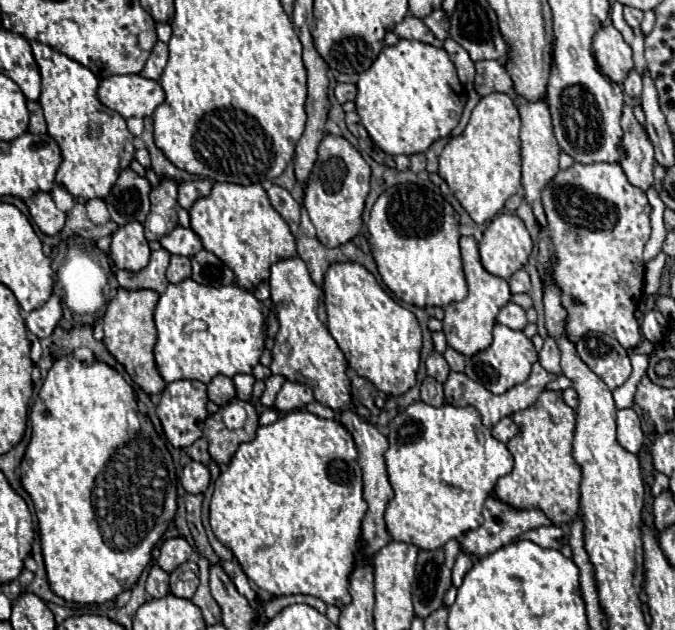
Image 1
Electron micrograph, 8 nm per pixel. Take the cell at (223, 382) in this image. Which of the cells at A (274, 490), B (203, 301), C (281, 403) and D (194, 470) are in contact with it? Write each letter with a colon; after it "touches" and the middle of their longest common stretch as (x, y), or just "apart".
A: apart
B: touches (219, 374)
C: apart
D: apart

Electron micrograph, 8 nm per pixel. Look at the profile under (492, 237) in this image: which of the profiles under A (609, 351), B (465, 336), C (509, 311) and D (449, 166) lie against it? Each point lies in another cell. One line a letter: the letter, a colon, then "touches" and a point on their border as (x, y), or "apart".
A: apart
B: touches (485, 268)
C: apart
D: touches (494, 216)

